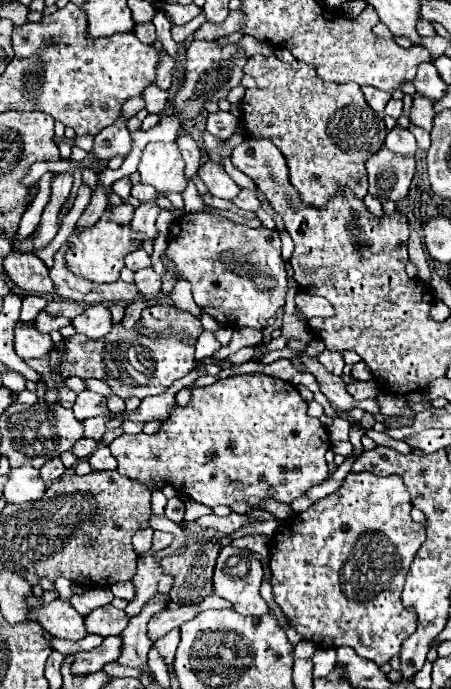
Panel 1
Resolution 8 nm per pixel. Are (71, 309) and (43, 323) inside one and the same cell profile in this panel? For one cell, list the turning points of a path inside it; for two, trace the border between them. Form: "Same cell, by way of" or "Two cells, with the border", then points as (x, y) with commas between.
Two cells, with the border (55, 314), (62, 315), (66, 318), (72, 319)

